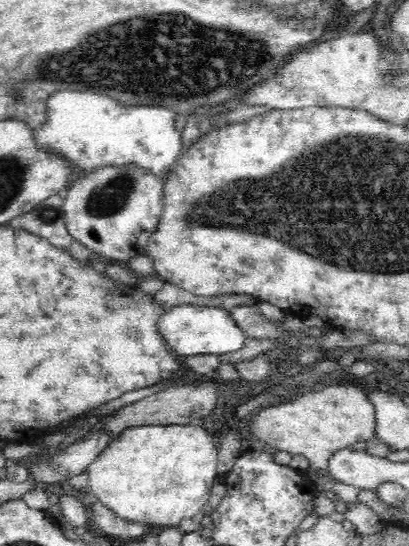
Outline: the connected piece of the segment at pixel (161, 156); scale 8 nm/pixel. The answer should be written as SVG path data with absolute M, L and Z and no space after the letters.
M58 92L48 100L48 118L42 128L34 128L36 145L44 151L54 151L66 158L73 165L75 175L94 172L100 166L136 166L160 179L166 177L176 164L178 156L185 150L181 133L174 125L174 117L178 112L164 107L152 106L120 106L108 96L98 96L94 92Z

